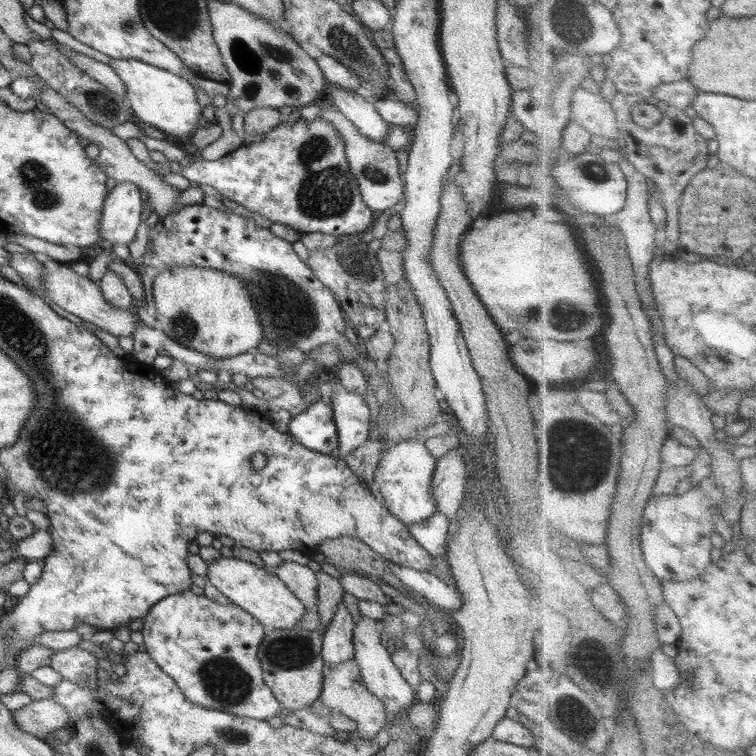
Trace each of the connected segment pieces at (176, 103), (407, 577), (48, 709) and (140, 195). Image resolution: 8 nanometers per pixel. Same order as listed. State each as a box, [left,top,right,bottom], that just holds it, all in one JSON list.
[[108,57,203,145],[388,561,464,612],[12,699,68,740],[99,184,145,246]]

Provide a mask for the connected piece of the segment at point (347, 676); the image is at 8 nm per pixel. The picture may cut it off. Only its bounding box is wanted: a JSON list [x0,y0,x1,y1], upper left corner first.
[319,660,387,740]

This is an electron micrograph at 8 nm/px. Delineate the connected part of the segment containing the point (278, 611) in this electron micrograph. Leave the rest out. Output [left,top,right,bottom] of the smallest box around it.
[207,556,306,629]

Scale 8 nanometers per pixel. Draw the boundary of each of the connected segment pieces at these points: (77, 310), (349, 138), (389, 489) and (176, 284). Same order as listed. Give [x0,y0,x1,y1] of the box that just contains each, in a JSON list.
[[42,263,140,336],[316,98,405,214],[373,439,438,526],[153,265,262,358]]

